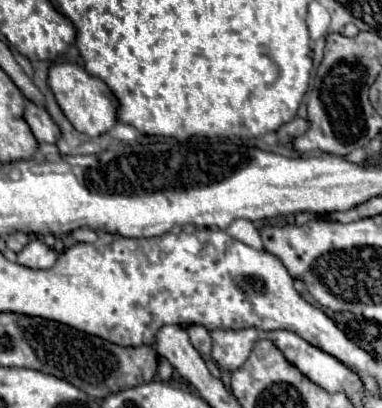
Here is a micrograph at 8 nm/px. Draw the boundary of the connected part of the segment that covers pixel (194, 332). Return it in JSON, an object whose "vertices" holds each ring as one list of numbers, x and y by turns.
{"vertices":[[191,325,187,327,187,333,189,333,189,339,193,343,193,347,201,353,201,355,209,355,211,353,211,337,209,337,209,331,201,325]]}

